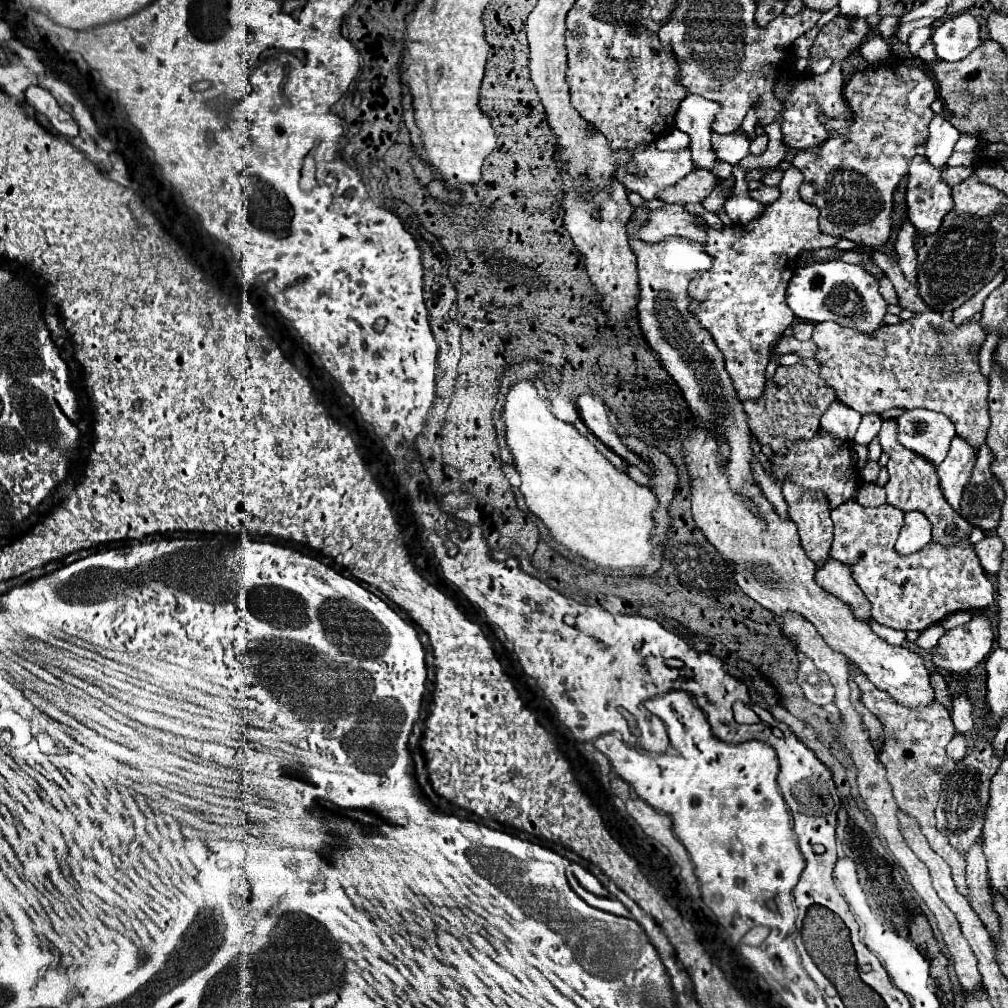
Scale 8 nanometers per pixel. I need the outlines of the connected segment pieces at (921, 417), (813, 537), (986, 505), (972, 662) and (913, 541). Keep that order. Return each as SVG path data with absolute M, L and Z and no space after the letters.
M912 409L900 413L894 421L898 425L898 443L902 447L914 451L932 465L940 465L956 435L954 425L950 425L946 415L928 409Z
M782 485L784 499L788 503L788 515L798 527L798 535L806 555L822 567L830 553L832 541L832 521L830 509L822 497L810 497L810 493L802 493L798 485Z
M982 445L972 469L972 477L968 479L960 501L960 515L966 517L970 525L984 531L996 529L1002 507L1002 485L994 481L990 463L990 449Z
M974 615L966 625L946 631L934 649L932 663L952 675L968 673L992 651L994 631L986 617Z
M910 511L904 517L904 527L900 529L898 541L896 541L896 553L898 555L910 555L918 553L922 547L930 543L930 521L922 517L918 511Z

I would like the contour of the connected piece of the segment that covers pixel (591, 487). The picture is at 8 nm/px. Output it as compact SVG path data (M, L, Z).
M518 381L506 395L502 419L506 423L506 441L514 457L514 465L522 477L520 493L528 509L550 529L552 537L568 547L572 553L582 555L588 561L604 567L646 567L650 561L650 529L652 509L656 507L656 495L618 471L574 425L558 421L546 401L536 393L530 381Z

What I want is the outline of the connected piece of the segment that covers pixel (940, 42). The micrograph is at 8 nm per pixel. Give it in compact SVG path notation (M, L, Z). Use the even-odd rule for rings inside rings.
M960 13L934 29L932 43L938 59L960 61L980 45L978 21L970 13Z

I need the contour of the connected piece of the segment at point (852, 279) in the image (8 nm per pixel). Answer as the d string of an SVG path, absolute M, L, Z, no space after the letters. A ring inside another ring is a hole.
M830 259L830 261L816 261L808 267L796 269L794 277L788 283L786 289L786 301L790 309L794 311L796 319L822 323L822 321L836 321L840 325L852 325L854 329L862 329L862 333L874 333L874 329L884 327L882 317L886 315L886 301L882 299L878 291L878 281L866 273L862 267L848 265L842 259ZM848 291L856 291L862 299L862 311L858 315L840 315L840 303L844 303L844 295Z

